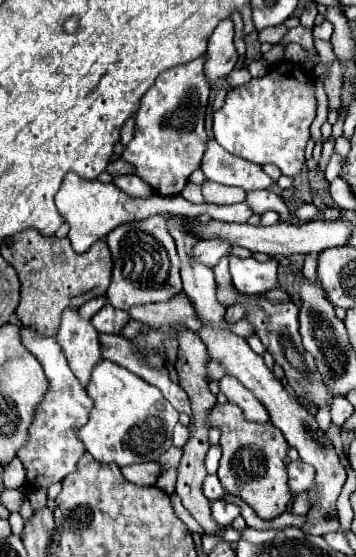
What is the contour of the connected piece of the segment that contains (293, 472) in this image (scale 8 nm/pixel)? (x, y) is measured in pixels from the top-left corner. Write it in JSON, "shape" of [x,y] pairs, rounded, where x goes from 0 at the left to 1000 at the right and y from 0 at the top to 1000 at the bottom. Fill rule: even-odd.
{"shape":[[[817,829],[812,833],[812,873],[817,873],[823,887],[874,880],[879,862],[885,862],[879,837],[868,837],[857,829]]]}

